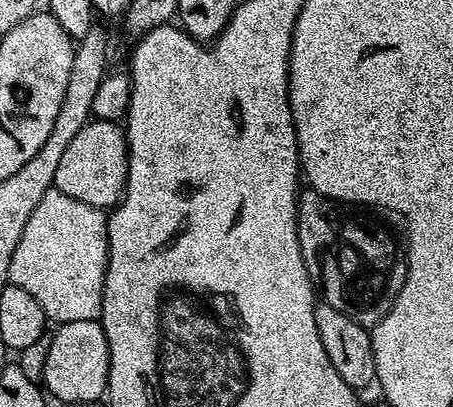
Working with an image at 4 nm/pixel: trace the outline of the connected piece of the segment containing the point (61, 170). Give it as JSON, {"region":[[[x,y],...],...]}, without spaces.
{"region":[[[104,119],[88,121],[65,148],[57,165],[54,190],[65,193],[65,197],[77,197],[77,201],[85,201],[85,205],[111,209],[122,199],[126,186],[127,136],[124,128]]]}

